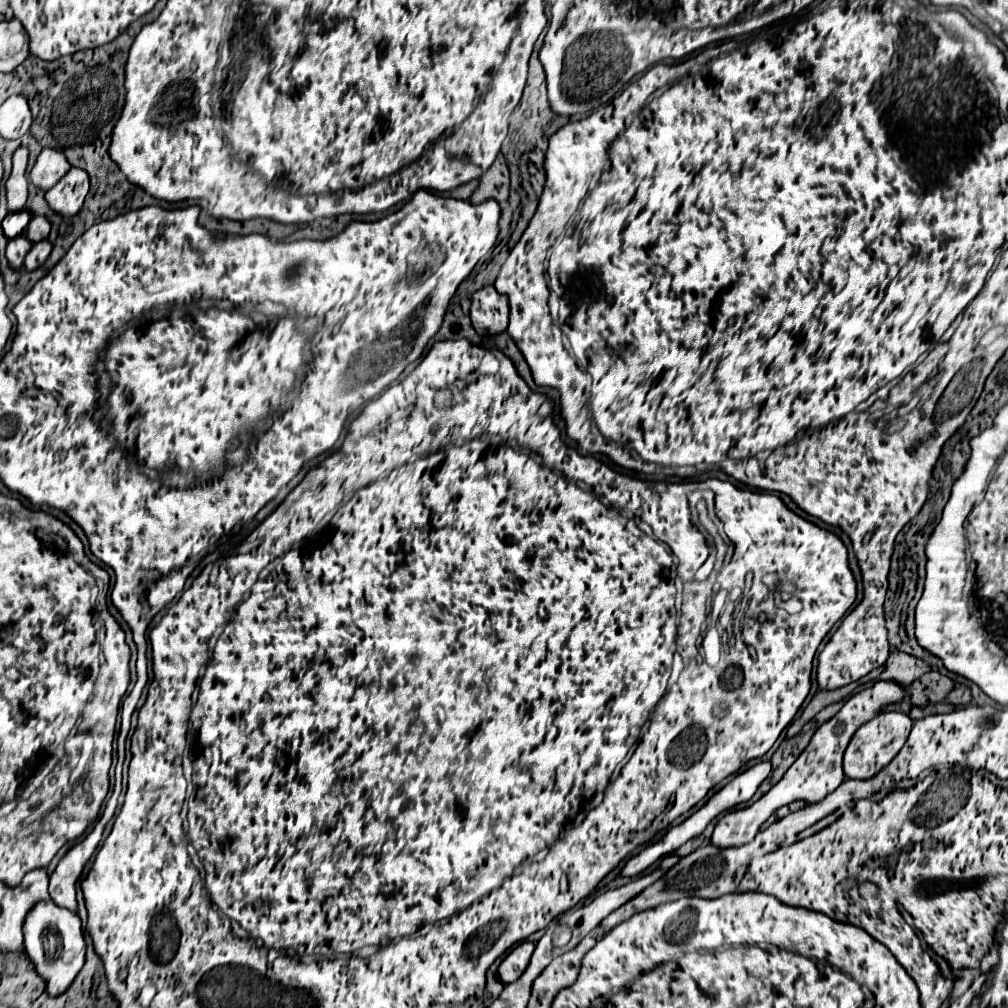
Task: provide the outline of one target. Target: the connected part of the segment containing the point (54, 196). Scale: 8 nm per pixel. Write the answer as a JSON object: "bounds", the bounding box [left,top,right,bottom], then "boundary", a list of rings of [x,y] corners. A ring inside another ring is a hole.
{"bounds":[45,167,89,217],"boundary":[[[71,167],[71,171],[47,191],[45,199],[55,213],[63,217],[73,217],[83,207],[87,191],[89,191],[89,175],[83,169]]]}

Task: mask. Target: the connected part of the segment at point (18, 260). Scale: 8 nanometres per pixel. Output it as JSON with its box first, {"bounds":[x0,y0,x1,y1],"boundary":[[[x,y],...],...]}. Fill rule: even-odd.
{"bounds":[7,235,31,269],"boundary":[[[19,235],[7,243],[7,259],[13,269],[19,269],[23,265],[23,259],[29,249],[31,249],[31,241],[27,241],[27,237],[23,237],[23,235]]]}

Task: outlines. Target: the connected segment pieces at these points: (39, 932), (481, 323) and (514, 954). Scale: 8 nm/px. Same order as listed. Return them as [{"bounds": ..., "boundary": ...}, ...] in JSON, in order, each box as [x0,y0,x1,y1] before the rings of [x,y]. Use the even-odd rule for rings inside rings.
[{"bounds":[23,899,85,997],"boundary":[[[51,899],[39,901],[39,905],[33,905],[31,913],[27,913],[25,917],[23,935],[25,935],[25,949],[31,961],[35,963],[37,973],[47,981],[49,995],[51,997],[61,995],[71,985],[71,981],[85,963],[85,941],[79,915],[55,905]]]},{"bounds":[471,287,509,335],"boundary":[[[481,287],[471,295],[471,325],[479,335],[503,333],[509,325],[509,301],[495,287]]]},{"bounds":[499,941,535,985],"boundary":[[[525,941],[521,945],[517,945],[499,965],[499,979],[507,985],[507,983],[513,983],[515,979],[519,979],[523,975],[523,971],[527,969],[529,965],[529,959],[533,955],[533,949],[535,945]]]}]

